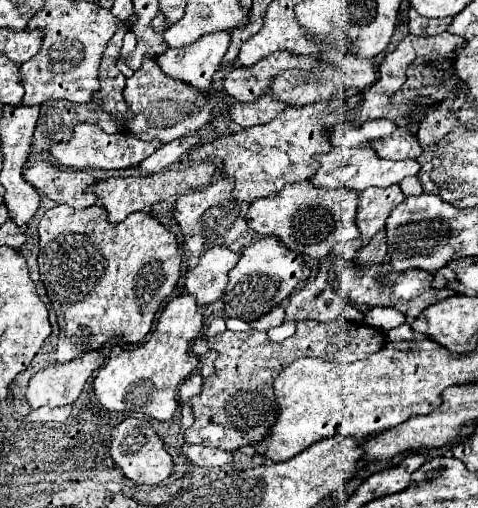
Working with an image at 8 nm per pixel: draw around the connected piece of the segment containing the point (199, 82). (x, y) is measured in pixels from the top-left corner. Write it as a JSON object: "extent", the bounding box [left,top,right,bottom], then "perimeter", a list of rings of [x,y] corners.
{"extent":[157,32,231,94],"perimeter":[[[215,32],[201,38],[189,48],[169,48],[157,58],[161,70],[175,80],[181,80],[203,94],[211,90],[213,74],[219,70],[221,60],[231,44],[231,32]]]}

